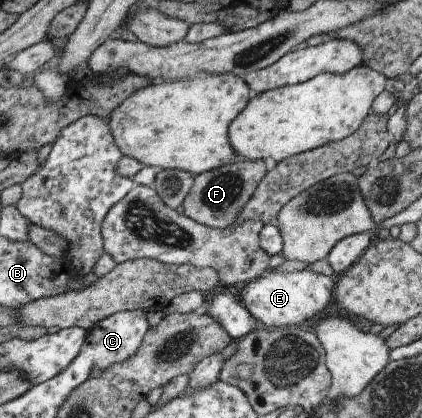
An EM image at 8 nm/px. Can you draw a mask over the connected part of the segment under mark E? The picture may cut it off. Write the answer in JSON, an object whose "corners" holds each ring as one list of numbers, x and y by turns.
{"corners":[[273,269,267,275,253,279,247,285,233,288,239,301,251,315,271,328,306,327,315,320,325,317,325,307,333,297,335,278,312,270,281,272]]}

